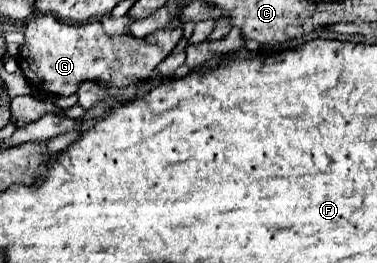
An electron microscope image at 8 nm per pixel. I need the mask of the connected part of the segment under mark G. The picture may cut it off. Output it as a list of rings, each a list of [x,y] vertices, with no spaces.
[[[35,16],[25,30],[25,46],[19,54],[19,64],[25,78],[47,94],[71,96],[79,84],[89,80],[99,86],[131,86],[151,78],[155,68],[181,40],[183,28],[161,28],[145,38],[133,36],[107,36],[99,20],[89,24],[71,26],[55,20],[53,16]]]

